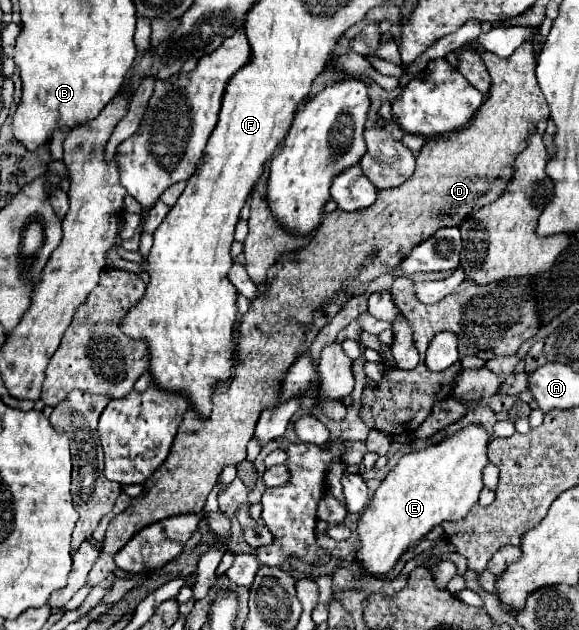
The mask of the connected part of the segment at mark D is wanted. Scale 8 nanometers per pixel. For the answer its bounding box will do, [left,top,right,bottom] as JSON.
[87,40,549,586]

